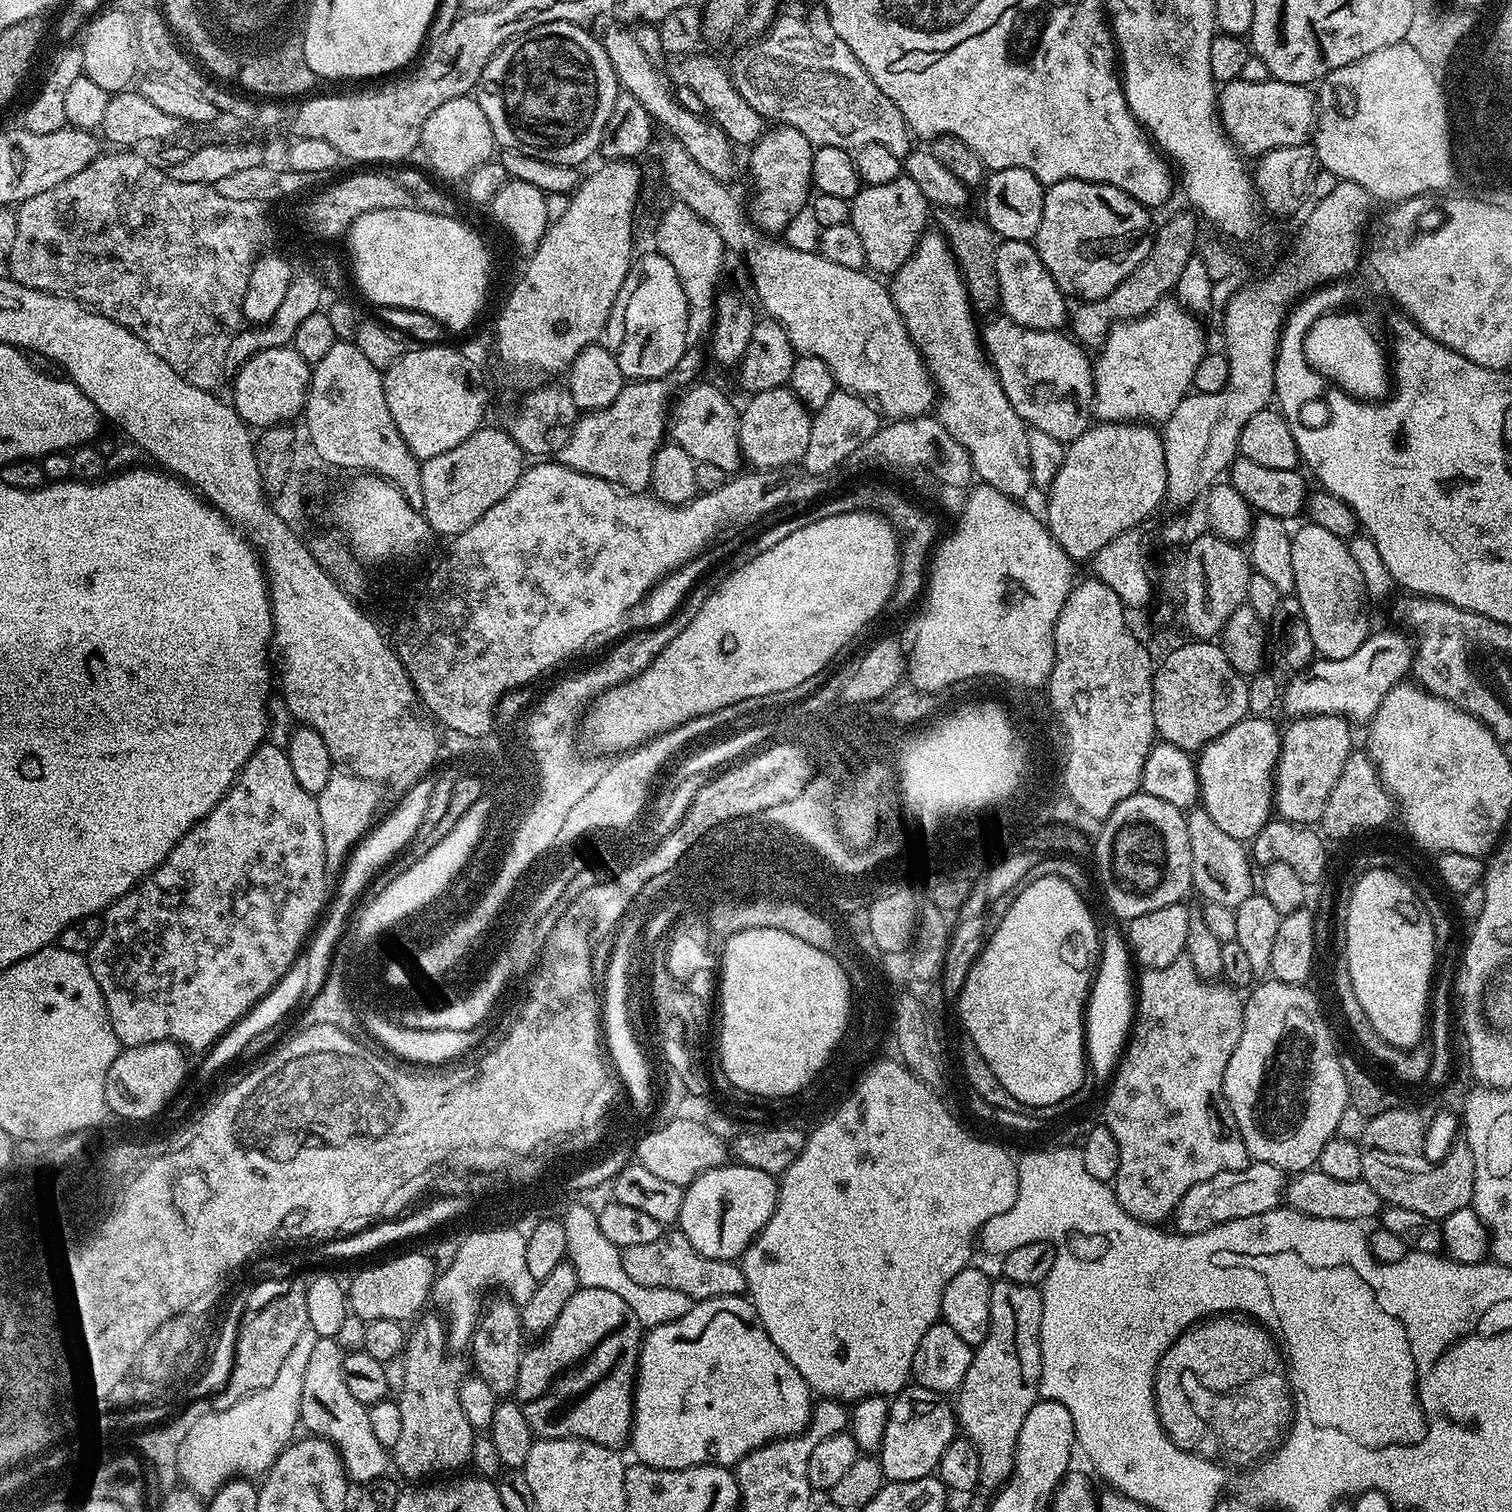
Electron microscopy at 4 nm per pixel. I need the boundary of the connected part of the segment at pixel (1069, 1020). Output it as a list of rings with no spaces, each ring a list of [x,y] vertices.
[[[1048,876],[1040,880],[1037,885],[1031,882],[1025,883],[1023,888],[1023,891],[1021,889],[1016,892],[1010,910],[1006,910],[1006,918],[1002,918],[1000,925],[991,929],[986,943],[976,961],[973,962],[972,969],[969,970],[958,997],[958,1004],[960,1004],[960,1019],[958,1020],[963,1030],[967,1032],[969,1041],[978,1050],[978,1054],[982,1054],[982,1058],[986,1058],[989,1070],[998,1074],[998,1082],[1002,1082],[1002,1086],[1006,1086],[1006,1090],[1010,1094],[1014,1094],[1014,1098],[1018,1098],[1018,1102],[1029,1108],[1046,1107],[1051,1109],[1055,1106],[1054,1104],[1060,1104],[1063,1100],[1071,1101],[1078,1088],[1086,1082],[1086,1005],[1094,979],[1094,969],[1098,964],[1098,953],[1102,947],[1102,940],[1098,935],[1098,928],[1096,932],[1096,924],[1092,921],[1091,910],[1084,905],[1083,898],[1076,893],[1077,885],[1075,883],[1057,876]]]

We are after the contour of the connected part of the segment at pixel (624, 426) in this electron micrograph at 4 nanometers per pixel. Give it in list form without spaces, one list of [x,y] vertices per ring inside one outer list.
[[[695,350],[685,352],[678,366],[670,375],[662,380],[634,380],[625,383],[622,394],[610,402],[610,406],[599,408],[596,412],[584,412],[572,425],[563,445],[561,445],[558,460],[567,468],[578,470],[582,474],[590,474],[594,478],[602,478],[606,482],[623,488],[626,492],[644,492],[652,483],[652,467],[654,454],[665,443],[666,429],[670,419],[670,405],[681,390],[697,379],[704,360]]]

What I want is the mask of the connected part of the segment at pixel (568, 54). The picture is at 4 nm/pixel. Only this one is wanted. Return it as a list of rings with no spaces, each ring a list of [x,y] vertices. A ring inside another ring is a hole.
[[[546,22],[534,26],[528,32],[521,32],[518,36],[506,41],[495,54],[490,58],[490,62],[482,70],[480,81],[477,82],[474,89],[474,98],[478,106],[482,106],[482,114],[486,114],[490,122],[490,130],[494,130],[494,138],[501,149],[513,148],[527,156],[542,158],[546,162],[555,164],[570,164],[573,166],[583,165],[583,160],[594,157],[600,151],[602,134],[606,130],[606,118],[610,118],[610,110],[614,108],[614,98],[622,89],[614,74],[614,66],[610,66],[610,58],[606,54],[603,43],[591,36],[587,27],[571,24],[570,22]]]

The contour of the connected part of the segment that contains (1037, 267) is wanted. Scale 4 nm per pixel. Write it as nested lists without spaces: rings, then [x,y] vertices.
[[[1001,240],[998,246],[997,268],[999,307],[1003,315],[1018,326],[1034,330],[1054,332],[1065,327],[1070,316],[1069,301],[1063,290],[1054,282],[1054,278],[1050,278],[1050,270],[1046,270],[1042,258],[1038,258],[1035,243],[1026,240]]]

